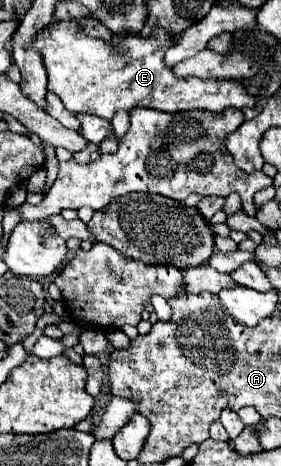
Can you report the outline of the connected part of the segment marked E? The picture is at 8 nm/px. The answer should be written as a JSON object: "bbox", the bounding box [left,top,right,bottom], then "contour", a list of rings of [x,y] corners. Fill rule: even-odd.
{"bbox":[33,21,255,119],"contour":[[[59,21],[37,33],[33,49],[43,57],[49,77],[47,89],[55,93],[71,113],[91,113],[103,119],[113,119],[117,111],[131,111],[135,107],[149,107],[167,113],[191,109],[221,113],[227,107],[243,109],[255,105],[253,97],[247,95],[239,81],[203,81],[195,77],[177,79],[163,63],[163,55],[171,41],[173,37],[165,31],[157,31],[147,39],[117,33],[113,43],[123,45],[123,55],[119,55],[105,41],[87,37],[75,21]]]}

